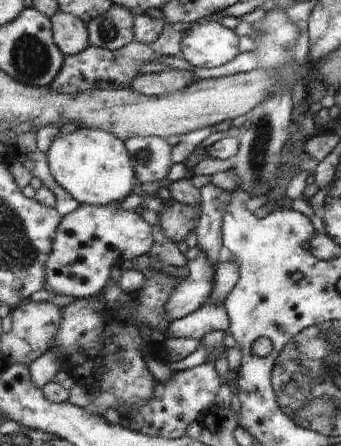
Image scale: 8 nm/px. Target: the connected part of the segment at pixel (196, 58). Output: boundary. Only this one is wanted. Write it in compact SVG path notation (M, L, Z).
M219 21L190 24L180 44L182 57L196 68L220 66L238 54L238 38Z

